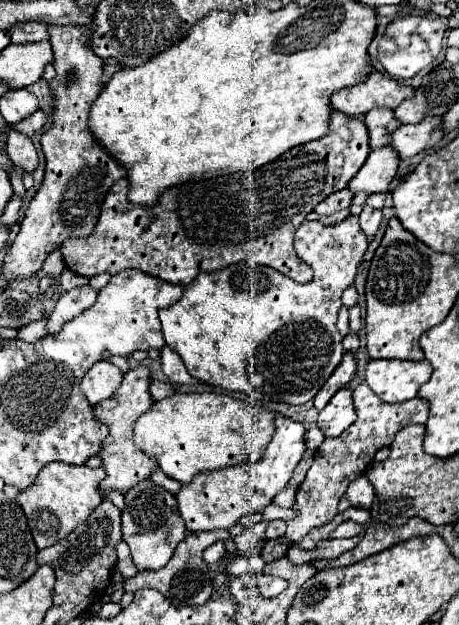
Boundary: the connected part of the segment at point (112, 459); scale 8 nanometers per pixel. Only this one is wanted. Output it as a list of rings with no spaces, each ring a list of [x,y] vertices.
[[[136,366],[132,370],[128,370],[120,382],[120,386],[114,390],[114,394],[102,402],[98,402],[94,406],[94,418],[102,424],[108,426],[110,434],[108,438],[102,442],[100,448],[100,458],[102,458],[102,466],[106,470],[106,478],[100,482],[100,494],[106,496],[112,490],[118,490],[122,494],[126,494],[128,490],[132,490],[138,482],[146,480],[158,466],[154,460],[150,460],[150,456],[146,456],[144,452],[140,452],[134,442],[132,442],[132,428],[134,422],[154,404],[150,392],[148,392],[148,384],[150,384],[150,372],[146,366]]]

